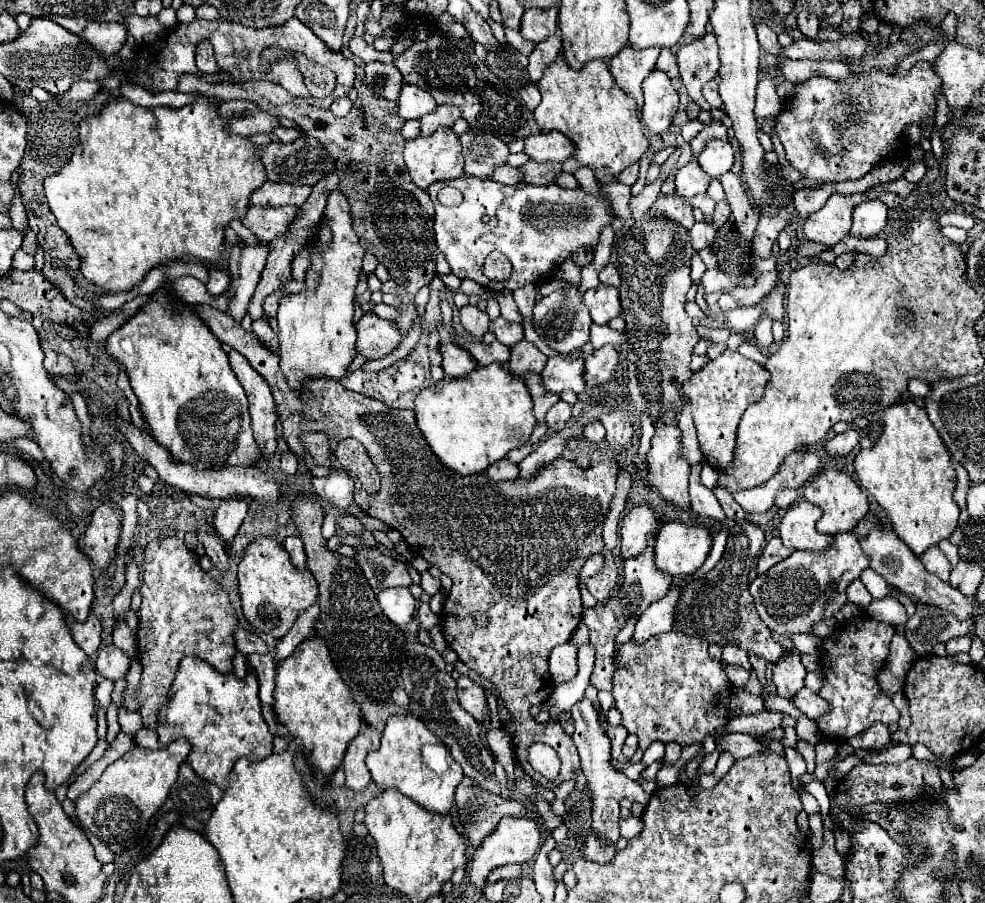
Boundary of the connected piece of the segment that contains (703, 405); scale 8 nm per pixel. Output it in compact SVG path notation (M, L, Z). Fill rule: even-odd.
M724 351L714 361L708 361L700 371L696 371L690 381L682 387L684 395L690 399L692 419L698 431L698 443L704 459L714 469L728 469L732 463L732 451L736 447L736 427L742 413L750 403L758 401L764 393L770 373L752 359L746 359L738 351Z

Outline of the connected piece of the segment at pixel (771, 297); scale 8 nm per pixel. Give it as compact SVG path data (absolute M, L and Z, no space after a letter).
M778 263L778 281L774 285L774 289L762 299L762 309L768 317L772 317L774 321L782 321L782 315L784 315L784 295L786 295L786 285L784 285L784 277L782 277L782 263Z

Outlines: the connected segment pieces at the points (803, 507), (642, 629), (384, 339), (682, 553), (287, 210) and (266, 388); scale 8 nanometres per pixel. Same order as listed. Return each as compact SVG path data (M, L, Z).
M806 499L794 503L780 519L780 539L792 549L812 549L822 551L830 545L832 535L822 535L816 531L816 521L820 519L820 507Z
M674 579L670 585L670 591L666 593L666 597L662 597L660 601L656 601L654 605L650 605L644 615L638 619L634 635L632 635L632 643L634 645L644 645L646 639L654 637L656 633L666 633L672 629L672 617L674 617L674 605L678 601L680 595L680 587L684 585L686 579Z
M366 313L358 321L356 349L366 359L382 359L390 355L400 345L402 339L404 333L392 321L380 319L374 313Z
M680 521L664 523L656 533L656 567L672 577L690 577L706 561L712 537L704 527L686 527Z
M248 205L248 213L242 223L262 241L272 243L288 231L288 227L298 219L300 209L294 207L254 207Z
M230 351L228 361L250 401L252 431L260 445L260 451L262 455L270 455L276 449L276 419L278 419L270 385L238 351Z

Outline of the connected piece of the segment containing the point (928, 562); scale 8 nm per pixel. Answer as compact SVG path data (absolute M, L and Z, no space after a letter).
M938 547L926 549L926 553L920 555L920 561L924 563L926 571L930 571L930 573L938 575L940 579L948 581L948 575L950 575L950 569L952 569L952 567L950 567L948 559L944 557L944 553L942 553Z

